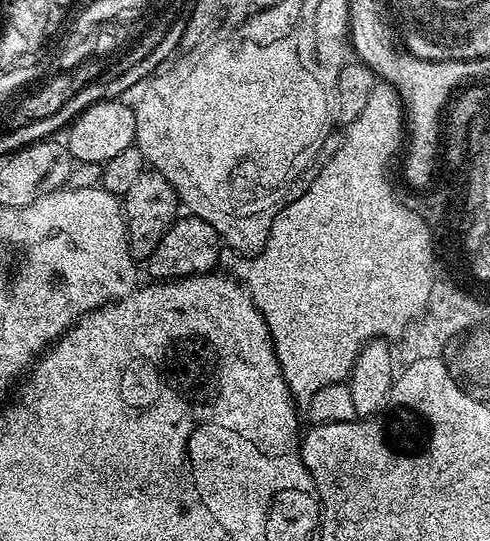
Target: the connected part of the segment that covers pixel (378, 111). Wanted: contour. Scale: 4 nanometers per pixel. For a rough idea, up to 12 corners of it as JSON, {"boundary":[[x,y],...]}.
{"boundary":[[382,90],[233,275],[290,395],[349,381],[426,300]]}

